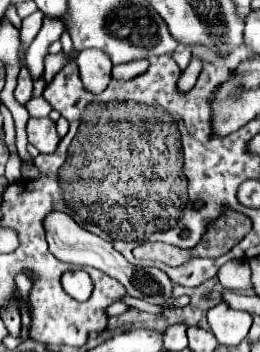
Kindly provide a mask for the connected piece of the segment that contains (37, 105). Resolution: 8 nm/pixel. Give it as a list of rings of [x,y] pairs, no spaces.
[[[33,97],[27,104],[26,109],[30,117],[40,118],[49,116],[52,111],[51,105],[42,97]]]

